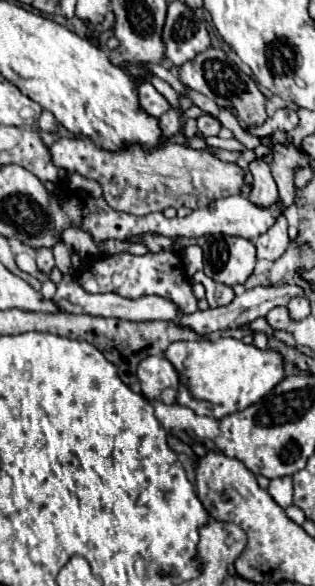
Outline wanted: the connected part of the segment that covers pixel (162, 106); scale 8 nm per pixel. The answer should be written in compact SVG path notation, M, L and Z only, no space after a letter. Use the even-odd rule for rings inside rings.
M139 82L137 86L137 96L139 96L139 108L145 110L149 116L159 118L161 114L165 114L169 110L167 100L153 88L151 82Z

